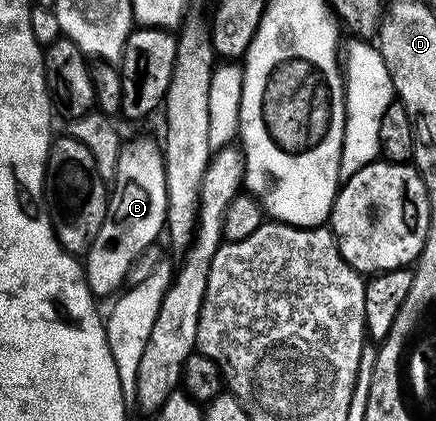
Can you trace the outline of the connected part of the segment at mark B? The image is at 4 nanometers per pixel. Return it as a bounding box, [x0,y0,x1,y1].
[84,140,166,298]

